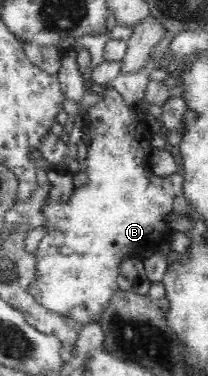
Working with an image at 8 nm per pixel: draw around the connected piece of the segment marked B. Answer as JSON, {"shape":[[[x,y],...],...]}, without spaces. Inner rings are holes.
{"shape":[[[107,87],[106,96],[91,106],[85,117],[88,181],[74,188],[68,202],[52,204],[48,194],[46,202],[40,206],[44,215],[44,222],[40,226],[46,229],[46,233],[34,252],[36,272],[28,286],[28,293],[49,312],[68,315],[78,321],[82,328],[90,322],[98,323],[114,294],[119,291],[117,267],[124,256],[137,253],[148,257],[173,230],[170,214],[192,214],[190,205],[182,195],[182,174],[156,176],[152,173],[149,159],[154,147],[150,145],[152,134],[146,126],[148,123],[144,123],[143,111],[138,106],[126,105],[116,90]]]}

